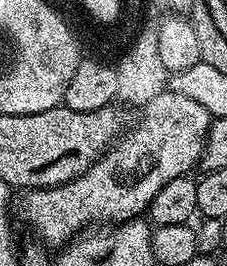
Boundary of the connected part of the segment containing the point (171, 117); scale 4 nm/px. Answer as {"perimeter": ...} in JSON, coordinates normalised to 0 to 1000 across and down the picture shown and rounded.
{"perimeter":[[[731,335],[643,387],[621,421],[621,451],[590,477],[581,466],[383,650],[256,703],[172,703],[115,714],[97,729],[110,737],[93,748],[93,808],[128,835],[132,861],[167,883],[150,887],[185,917],[264,936],[308,898],[339,895],[414,846],[493,846],[608,820],[626,801],[652,797],[665,741],[683,741],[683,726],[700,726],[700,711],[718,711],[736,680],[833,658],[846,628],[863,632],[881,617],[930,436],[912,410],[894,410],[894,395],[877,395],[877,380],[841,380],[806,365],[806,350]]]}

